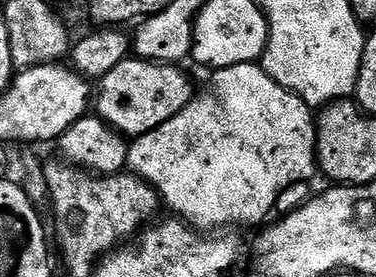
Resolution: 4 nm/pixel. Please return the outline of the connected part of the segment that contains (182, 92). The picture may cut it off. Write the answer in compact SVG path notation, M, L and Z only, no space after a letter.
M128 57L113 65L105 77L98 80L97 94L93 99L93 111L99 118L104 119L110 127L119 132L124 137L138 137L165 125L181 109L185 109L191 104L192 99L197 94L197 87L191 84L191 79L182 71L182 66L174 63L150 63L147 59L138 57Z

